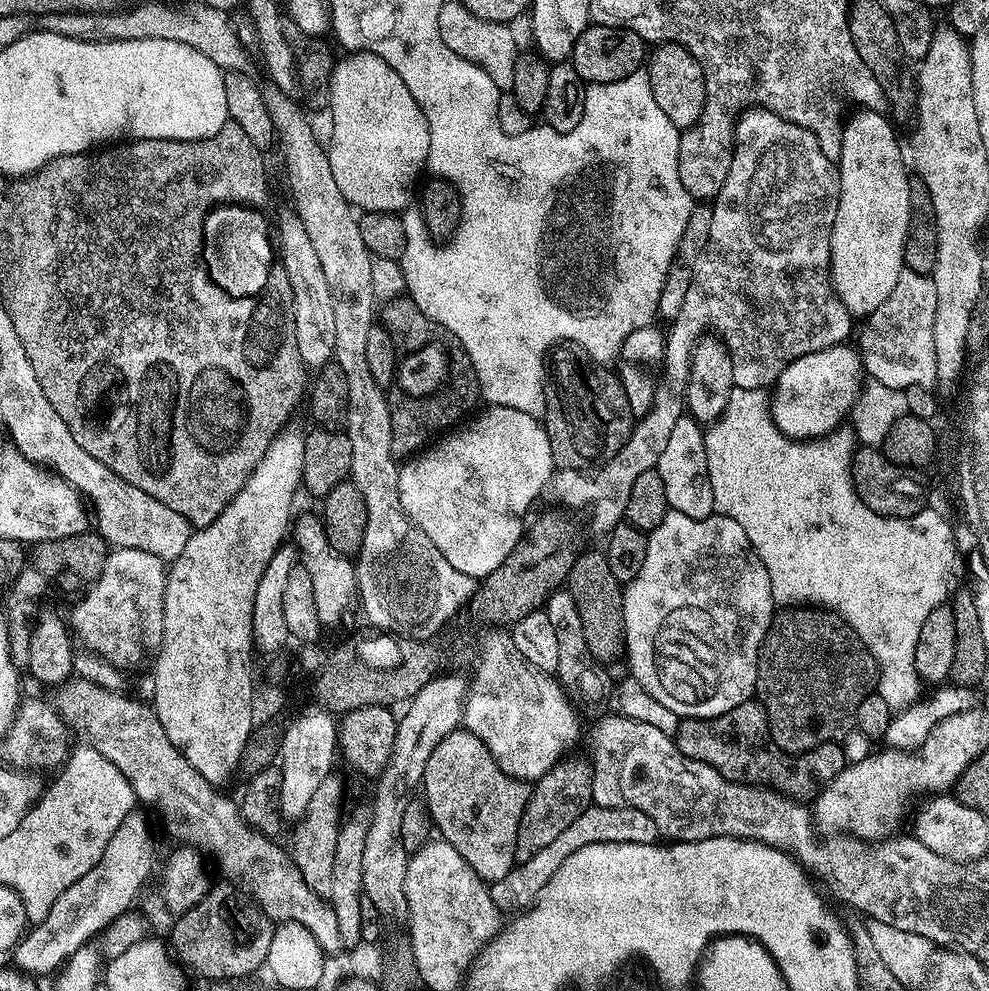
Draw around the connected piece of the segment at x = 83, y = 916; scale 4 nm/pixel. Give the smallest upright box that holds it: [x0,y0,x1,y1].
[16,810,156,974]

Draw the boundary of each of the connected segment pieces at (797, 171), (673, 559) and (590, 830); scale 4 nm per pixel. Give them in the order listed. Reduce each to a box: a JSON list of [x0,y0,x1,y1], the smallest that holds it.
[[664,107,854,388],[623,510,774,720],[490,806,660,914]]

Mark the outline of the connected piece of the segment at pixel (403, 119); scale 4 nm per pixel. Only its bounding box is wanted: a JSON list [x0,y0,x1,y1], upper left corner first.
[326,50,430,213]

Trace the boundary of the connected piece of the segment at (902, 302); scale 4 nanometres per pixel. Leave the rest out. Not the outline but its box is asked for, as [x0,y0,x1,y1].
[858,267,938,388]

